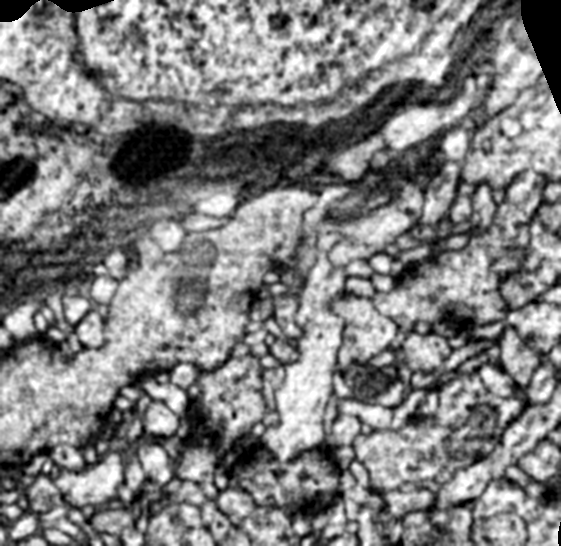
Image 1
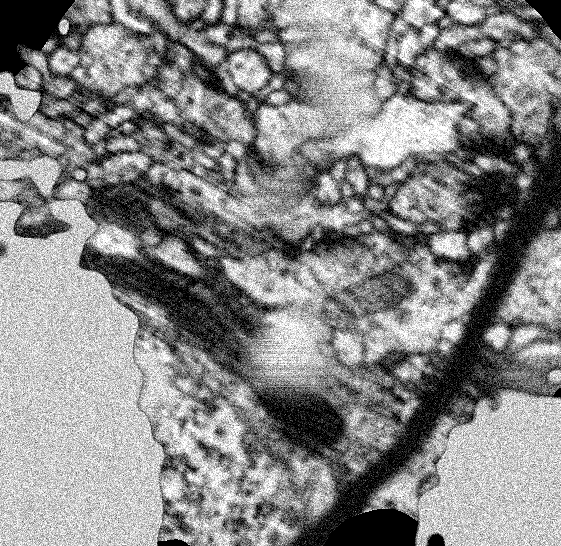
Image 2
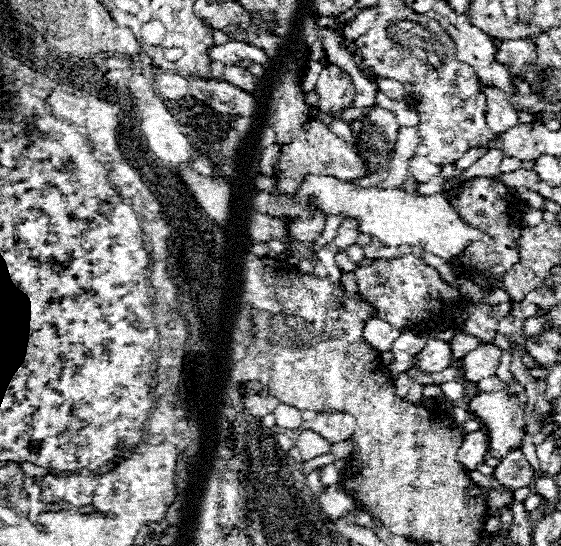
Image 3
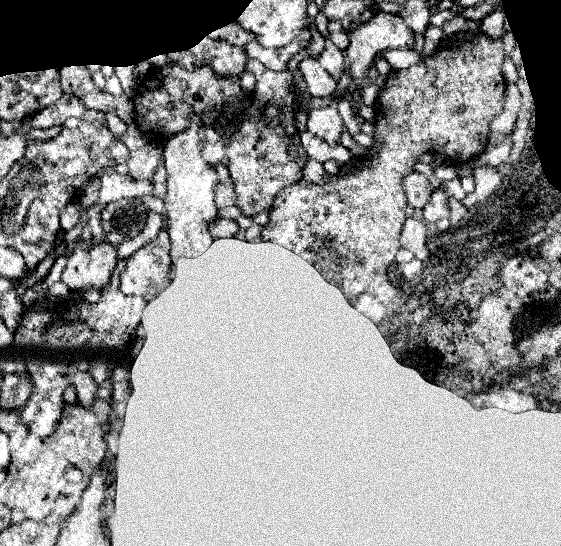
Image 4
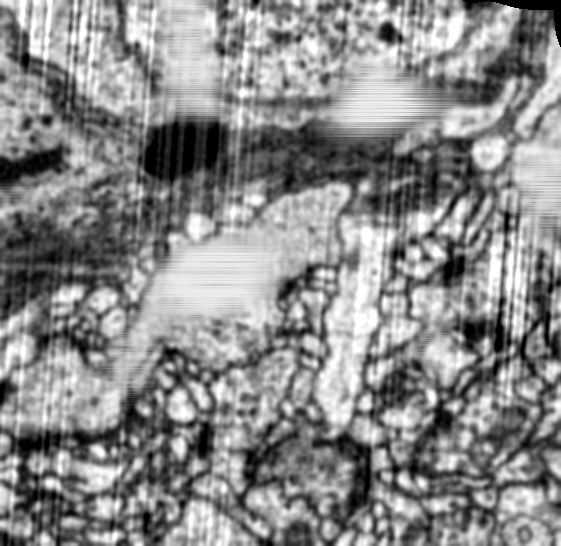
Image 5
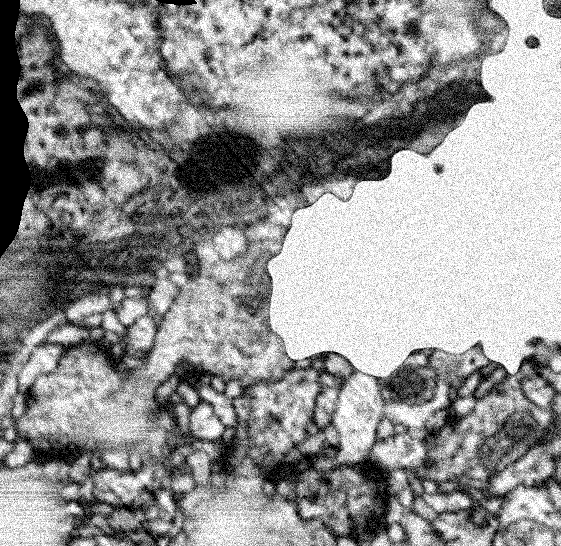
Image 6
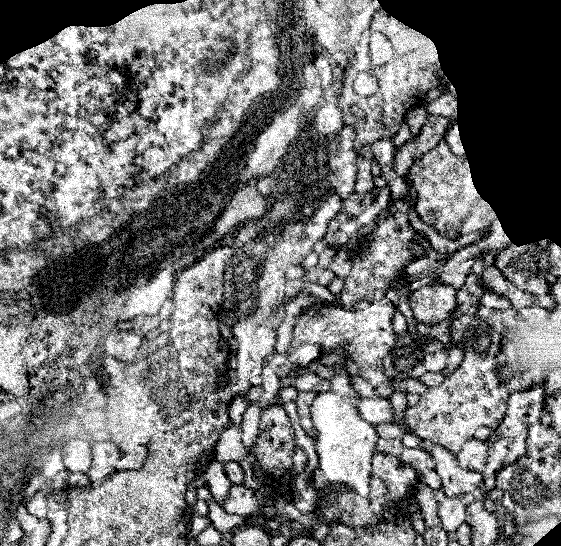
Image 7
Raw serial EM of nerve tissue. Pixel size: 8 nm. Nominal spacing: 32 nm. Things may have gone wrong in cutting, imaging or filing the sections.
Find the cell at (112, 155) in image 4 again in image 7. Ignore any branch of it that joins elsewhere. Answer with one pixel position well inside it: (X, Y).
(476, 395)

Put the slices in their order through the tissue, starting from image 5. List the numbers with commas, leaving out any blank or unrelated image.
5, 6, 4, 1, 3, 2, 7

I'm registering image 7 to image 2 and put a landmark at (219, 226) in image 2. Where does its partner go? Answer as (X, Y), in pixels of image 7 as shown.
(264, 251)

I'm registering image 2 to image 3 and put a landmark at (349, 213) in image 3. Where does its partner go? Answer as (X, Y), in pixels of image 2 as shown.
(344, 159)

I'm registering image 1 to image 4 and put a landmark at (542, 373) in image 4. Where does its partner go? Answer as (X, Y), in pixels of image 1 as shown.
(17, 122)

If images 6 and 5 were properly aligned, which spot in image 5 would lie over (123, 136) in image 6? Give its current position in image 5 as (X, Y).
(89, 125)

